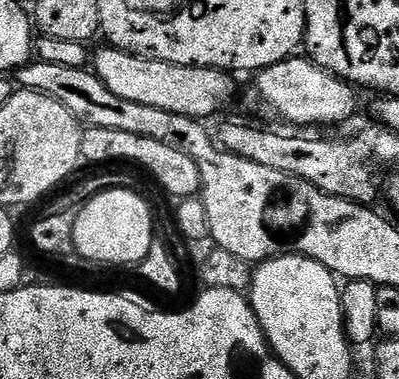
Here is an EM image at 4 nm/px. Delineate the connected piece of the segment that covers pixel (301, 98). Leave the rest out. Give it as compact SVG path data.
M307 57L284 59L278 65L270 65L259 72L255 79L257 97L278 118L297 123L300 127L328 127L331 123L344 123L356 111L357 88L324 71Z

